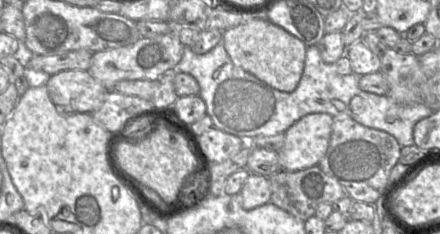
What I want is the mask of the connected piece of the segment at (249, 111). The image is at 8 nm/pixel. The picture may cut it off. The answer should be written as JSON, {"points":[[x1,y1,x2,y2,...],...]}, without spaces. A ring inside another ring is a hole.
{"points":[[222,41,204,54,196,54,190,47,184,46,182,58,176,65,177,71,188,73,197,80,200,87,199,96,206,104,206,113,211,117,213,126,226,133,238,136,244,141,256,136,274,136,278,133,285,133,295,122,308,114,327,113,335,117,338,111,333,105,336,88,335,68,335,63,328,64,322,60,316,45,308,46,299,84,293,92,286,93,270,87,254,75,236,66,226,52]]}

